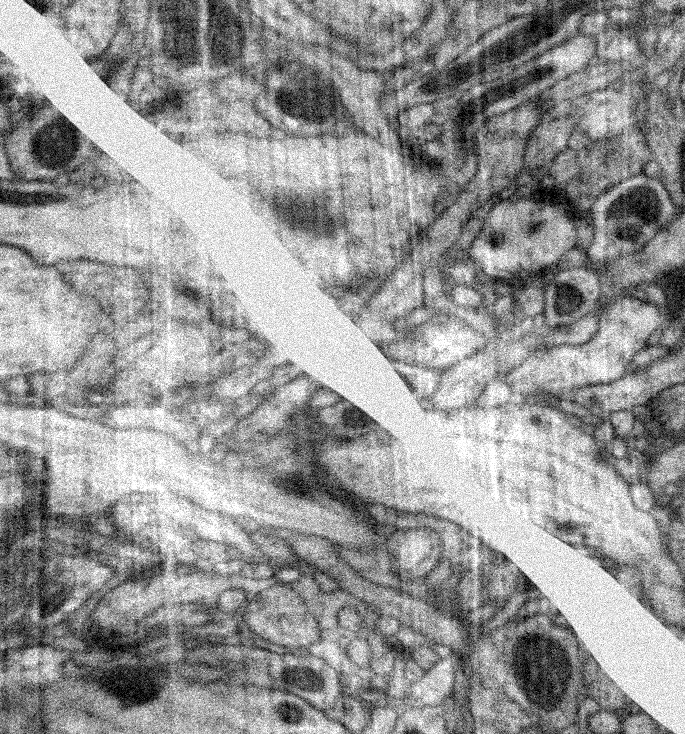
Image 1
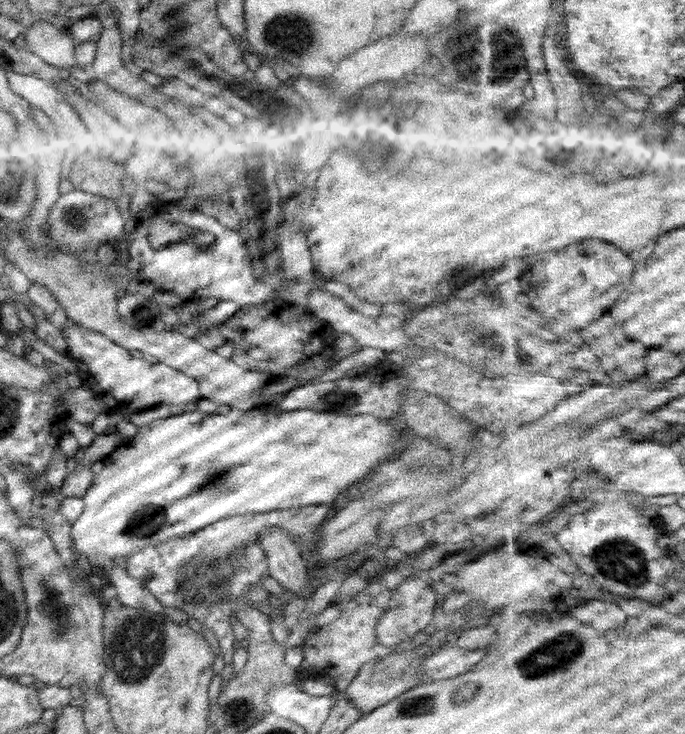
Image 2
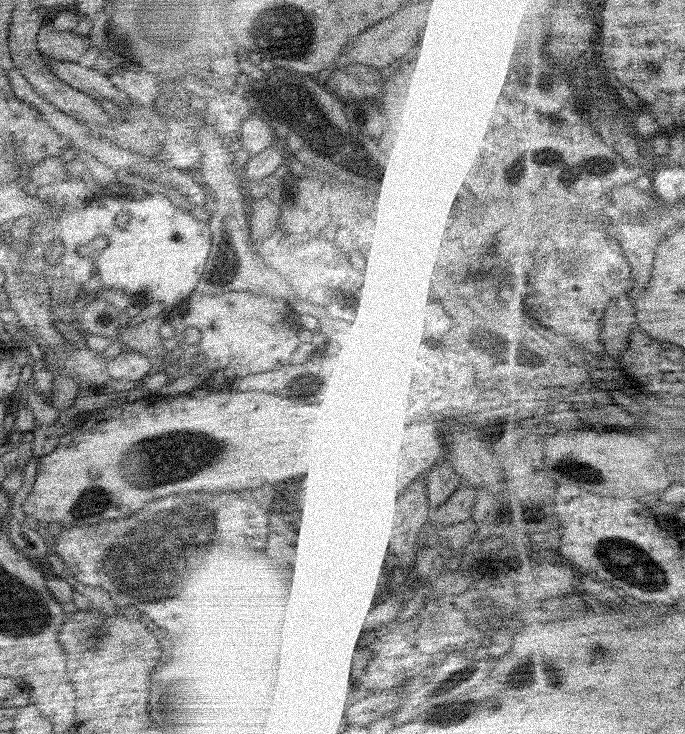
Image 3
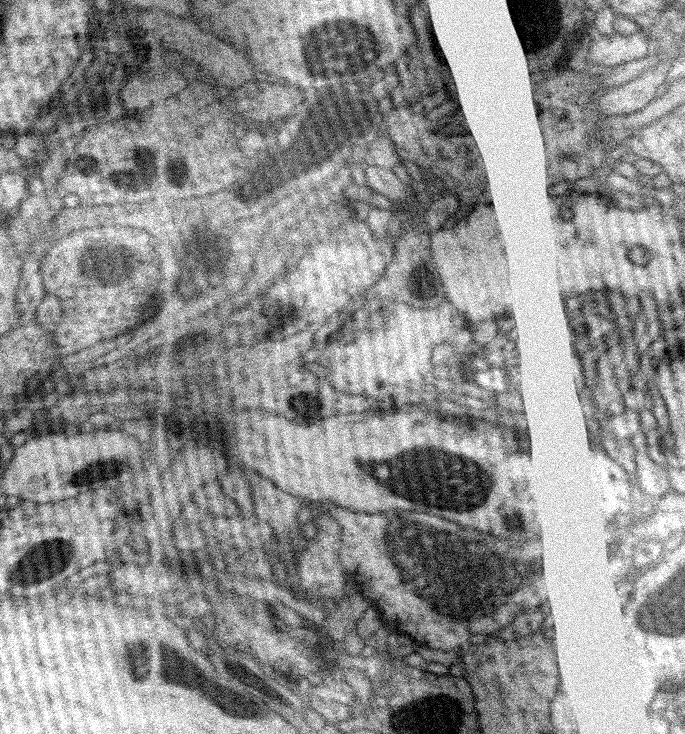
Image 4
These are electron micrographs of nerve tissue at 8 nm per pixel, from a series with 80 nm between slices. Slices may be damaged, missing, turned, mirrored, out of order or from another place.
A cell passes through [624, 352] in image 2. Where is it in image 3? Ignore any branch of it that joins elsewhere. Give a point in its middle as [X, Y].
[620, 318]

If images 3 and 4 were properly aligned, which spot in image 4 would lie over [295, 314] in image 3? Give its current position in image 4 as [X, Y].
[341, 328]

